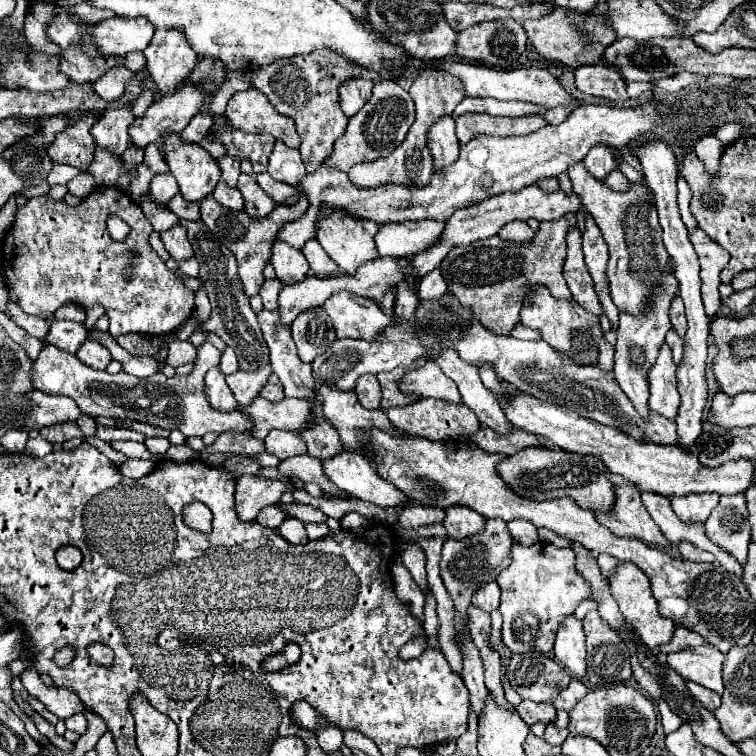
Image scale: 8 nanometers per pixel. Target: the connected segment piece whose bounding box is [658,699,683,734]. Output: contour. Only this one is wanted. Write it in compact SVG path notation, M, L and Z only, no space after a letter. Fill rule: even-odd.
M660 699L658 703L658 710L660 713L663 729L666 734L672 733L682 725L682 719L673 713L668 704L662 699Z

